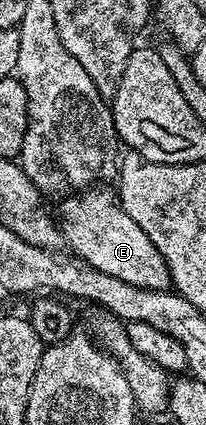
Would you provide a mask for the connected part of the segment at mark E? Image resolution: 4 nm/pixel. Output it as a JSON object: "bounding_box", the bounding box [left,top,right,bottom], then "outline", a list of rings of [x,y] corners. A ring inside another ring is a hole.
{"bounding_box":[61,187,172,291],"outline":[[[88,187],[74,195],[67,195],[62,198],[63,217],[61,216],[61,228],[63,231],[64,242],[69,243],[70,252],[79,260],[97,267],[97,271],[105,271],[105,275],[113,275],[113,279],[125,279],[125,283],[133,283],[133,287],[142,289],[152,289],[161,291],[172,288],[169,267],[165,259],[157,251],[153,239],[129,219],[127,212],[123,210],[122,205],[117,203],[117,193],[111,187]]]}

